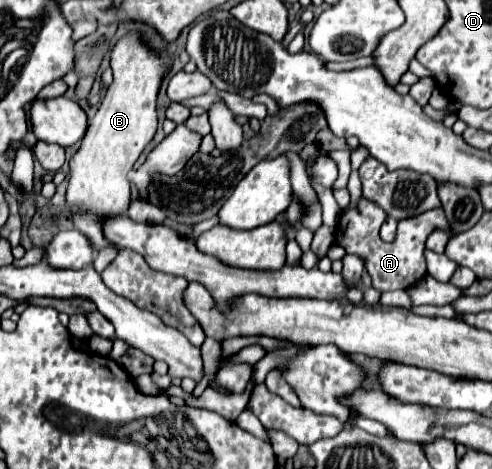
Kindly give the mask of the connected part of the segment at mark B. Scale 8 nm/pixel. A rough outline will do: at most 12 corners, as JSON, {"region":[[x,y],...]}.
{"region":[[116,43],[114,83],[70,159],[66,205],[96,251],[128,213],[168,57]]}

